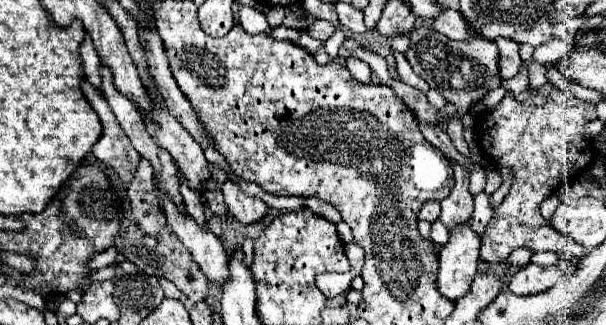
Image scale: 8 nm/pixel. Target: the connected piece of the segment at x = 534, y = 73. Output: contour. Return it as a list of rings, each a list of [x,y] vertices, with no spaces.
[[[533,65],[531,73],[529,73],[529,79],[531,79],[531,87],[543,87],[547,83],[545,69],[541,65]]]

